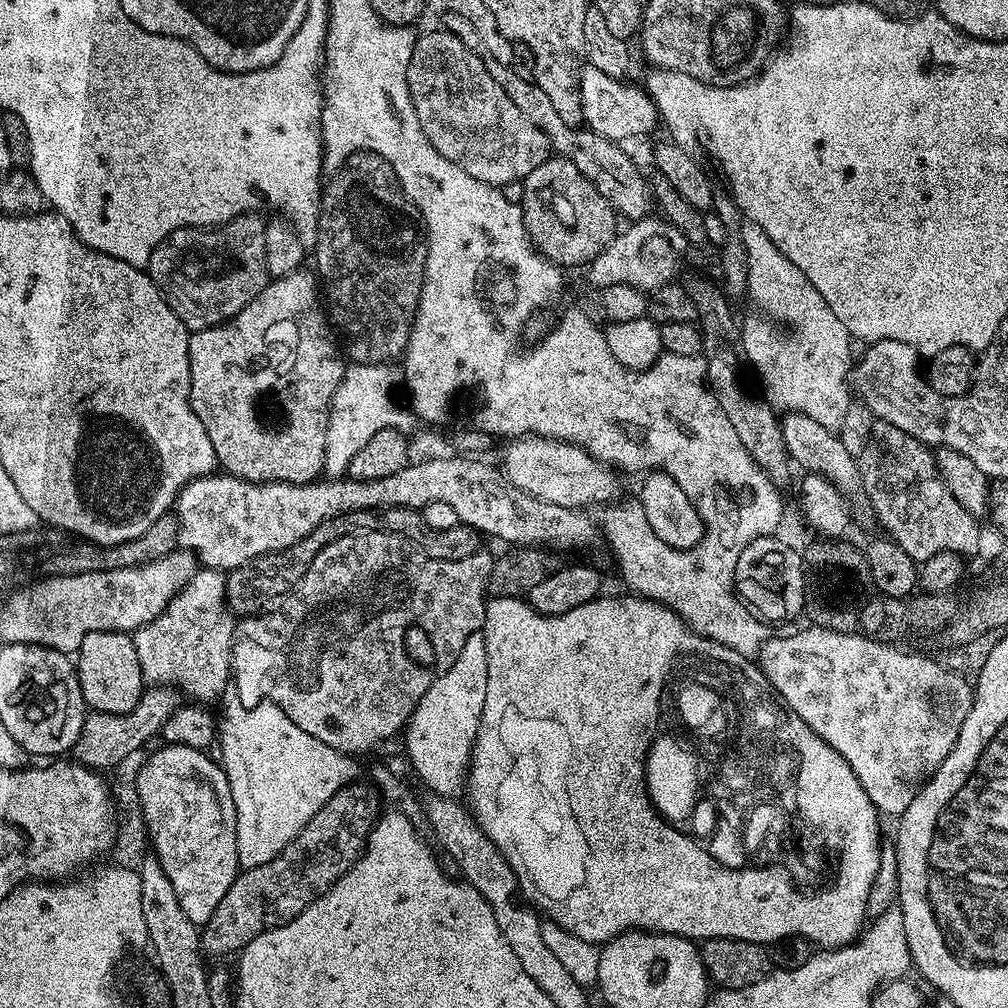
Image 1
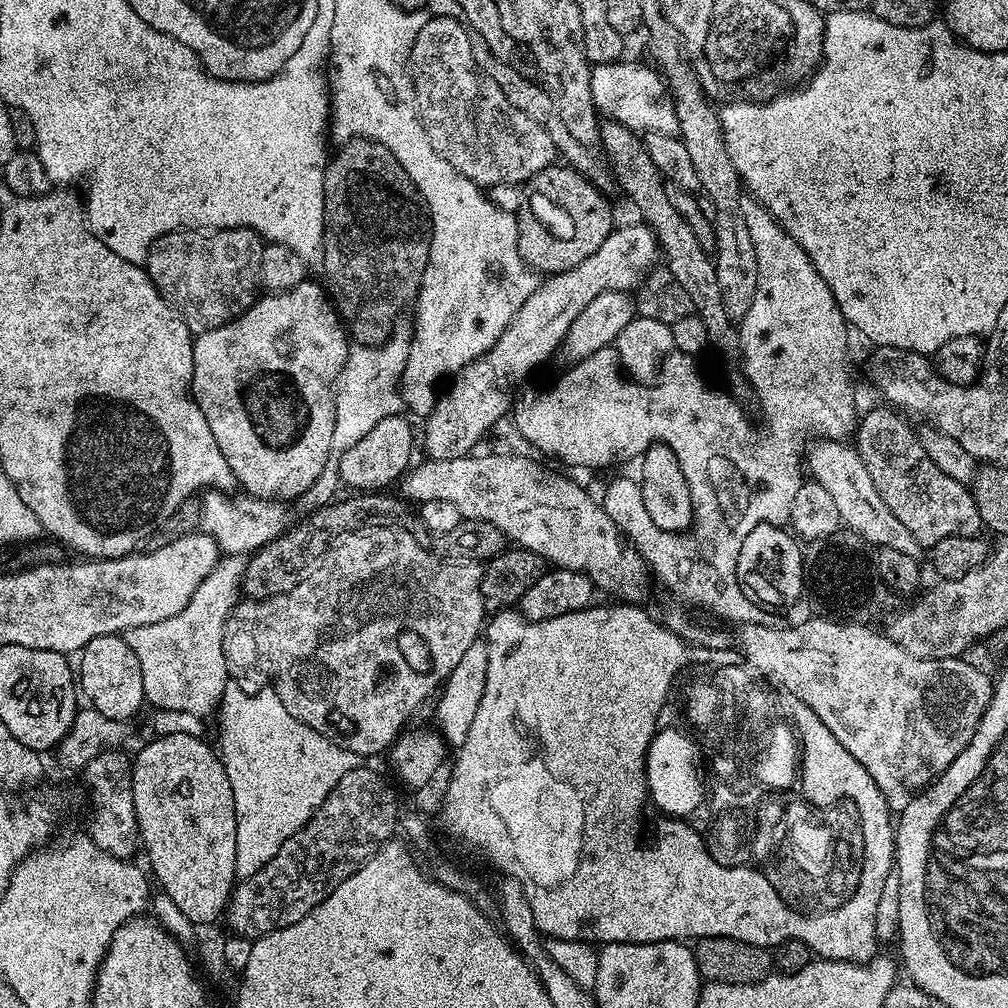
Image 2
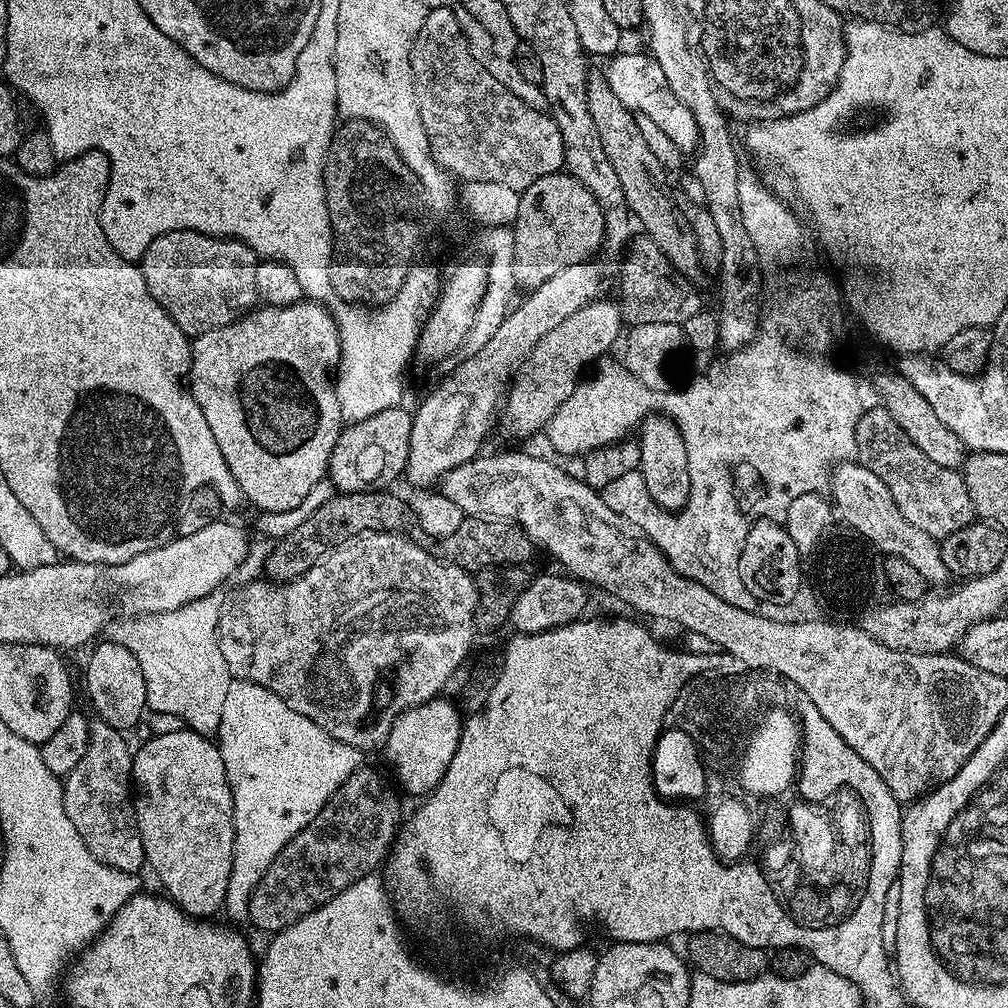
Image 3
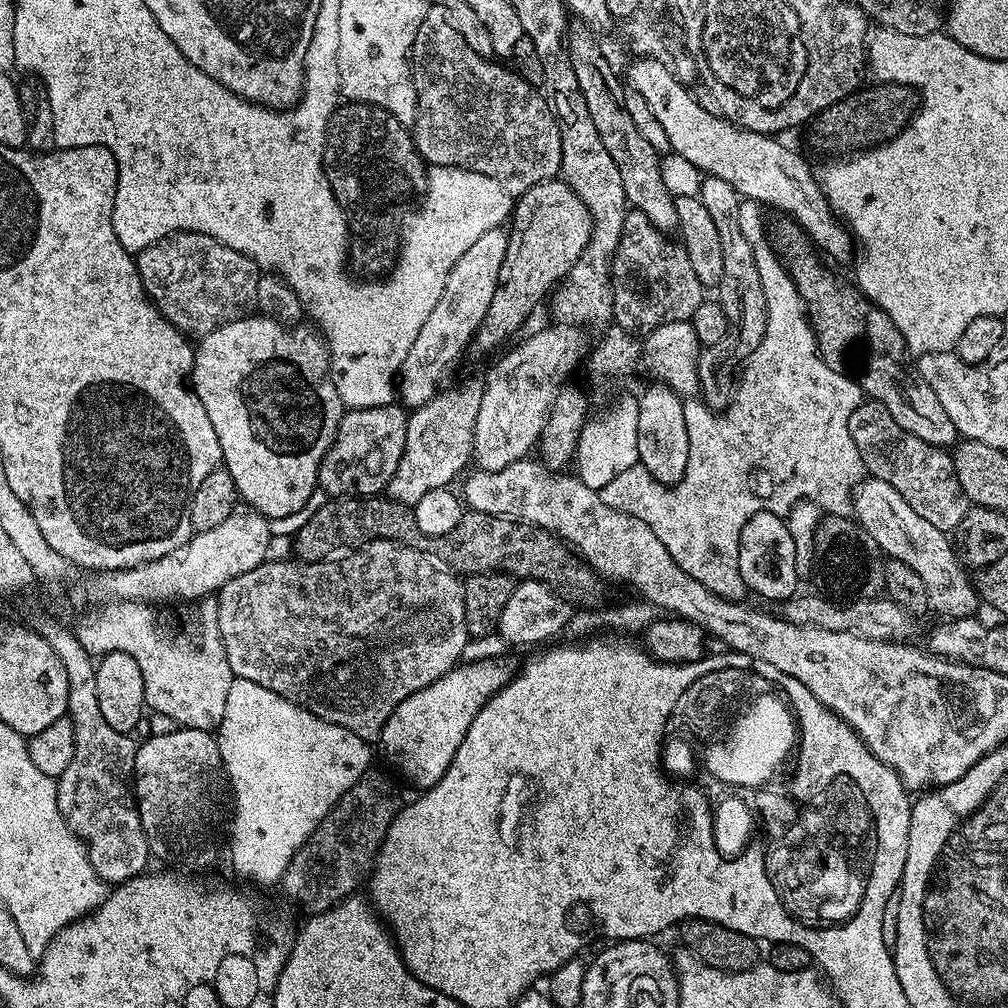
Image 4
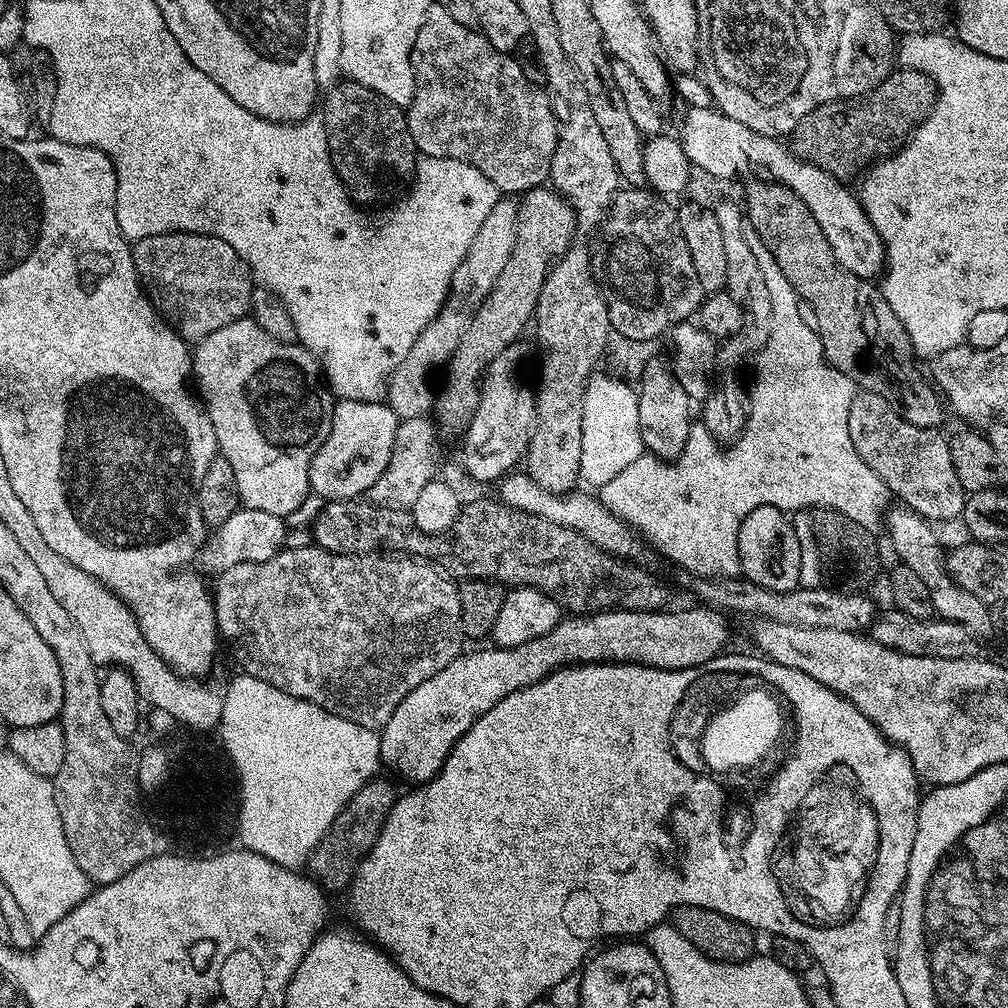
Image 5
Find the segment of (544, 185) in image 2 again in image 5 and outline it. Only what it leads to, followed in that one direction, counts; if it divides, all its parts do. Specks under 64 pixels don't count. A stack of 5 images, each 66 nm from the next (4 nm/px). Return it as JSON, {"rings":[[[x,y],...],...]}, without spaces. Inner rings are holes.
{"rings":[[[548,186],[531,188],[519,197],[516,210],[516,241],[514,250],[494,282],[494,290],[486,294],[482,306],[474,314],[466,334],[458,342],[458,350],[448,359],[443,373],[444,385],[438,388],[434,400],[434,420],[439,431],[459,437],[468,428],[474,410],[480,401],[480,383],[484,372],[506,350],[506,346],[521,339],[524,327],[533,323],[538,306],[538,294],[542,294],[542,282],[548,277],[548,269],[554,261],[573,247],[578,229],[576,211],[567,204],[559,192]]]}

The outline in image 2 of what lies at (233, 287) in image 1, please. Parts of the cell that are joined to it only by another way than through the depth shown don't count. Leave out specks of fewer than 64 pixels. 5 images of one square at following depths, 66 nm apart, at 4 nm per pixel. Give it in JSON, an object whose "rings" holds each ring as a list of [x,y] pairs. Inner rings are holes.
{"rings":[[[249,228],[181,230],[158,238],[148,248],[146,271],[164,301],[176,310],[194,334],[226,326],[247,311],[258,299],[260,255],[264,249],[260,235]]]}

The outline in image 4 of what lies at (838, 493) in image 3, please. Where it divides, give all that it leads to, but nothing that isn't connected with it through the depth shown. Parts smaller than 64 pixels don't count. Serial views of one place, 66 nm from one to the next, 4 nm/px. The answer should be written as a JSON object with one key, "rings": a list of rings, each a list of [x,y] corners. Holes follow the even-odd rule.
{"rings":[[[875,478],[861,480],[854,489],[852,512],[855,521],[869,532],[870,537],[874,538],[885,557],[906,562],[906,566],[910,566],[910,570],[914,570],[914,574],[918,574],[918,578],[922,578],[922,582],[926,585],[928,607],[933,613],[935,611],[941,612],[941,617],[944,618],[977,615],[976,607],[981,607],[982,601],[977,593],[975,583],[970,579],[970,576],[964,573],[964,570],[966,571],[965,565],[958,559],[957,549],[954,547],[949,533],[938,530],[938,526],[926,522],[926,518],[914,514],[910,502],[906,502],[906,498],[902,498],[902,494],[898,494],[898,490],[894,490],[894,486],[890,486],[890,482],[882,482]]]}

